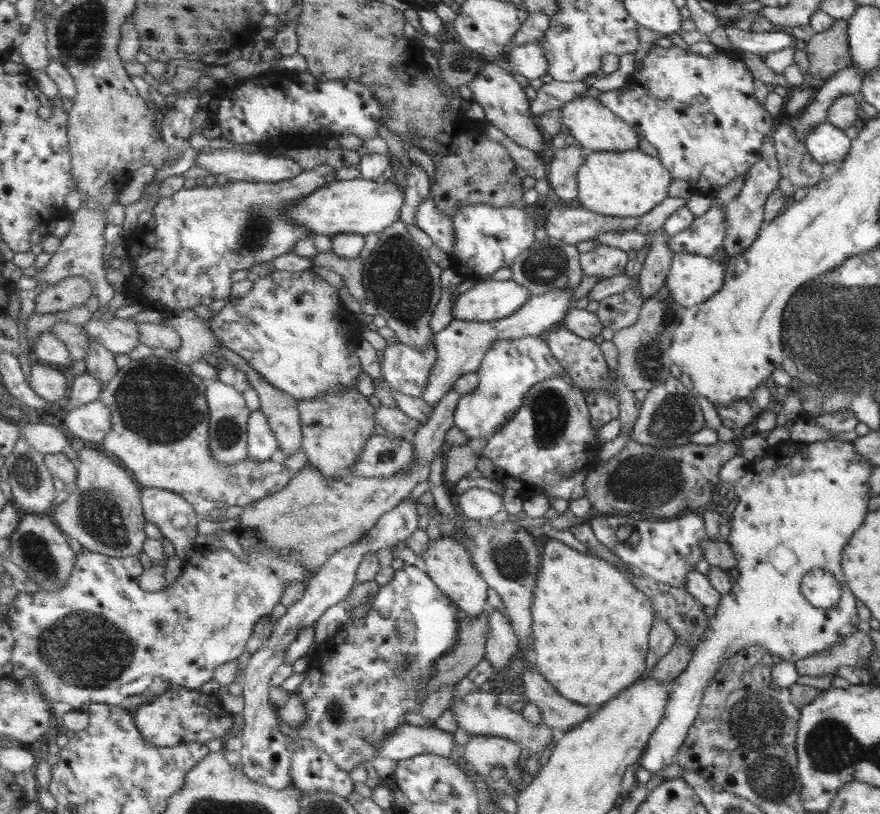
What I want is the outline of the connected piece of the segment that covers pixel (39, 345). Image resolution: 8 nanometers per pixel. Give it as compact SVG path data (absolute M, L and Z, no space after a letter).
M54 332L42 333L33 343L31 350L35 359L44 364L68 371L71 367L72 352L64 340L60 340Z

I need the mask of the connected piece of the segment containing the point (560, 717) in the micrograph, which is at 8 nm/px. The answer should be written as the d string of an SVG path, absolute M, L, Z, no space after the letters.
M535 664L533 665L534 668L529 666L522 674L520 688L524 692L525 698L540 707L544 721L557 730L560 735L572 730L574 726L581 725L582 722L586 722L593 715L595 708L582 706L578 702L564 698L544 678L544 674L536 672Z

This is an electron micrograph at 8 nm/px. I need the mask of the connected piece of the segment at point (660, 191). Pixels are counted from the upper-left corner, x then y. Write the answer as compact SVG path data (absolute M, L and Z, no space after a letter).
M640 149L627 151L588 150L586 161L578 171L580 197L578 205L613 217L641 217L670 197L674 176L660 157Z

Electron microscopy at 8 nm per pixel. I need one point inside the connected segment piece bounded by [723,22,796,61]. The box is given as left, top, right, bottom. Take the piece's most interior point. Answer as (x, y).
(761, 44)

